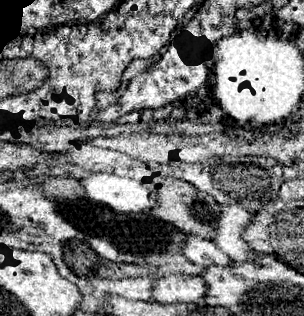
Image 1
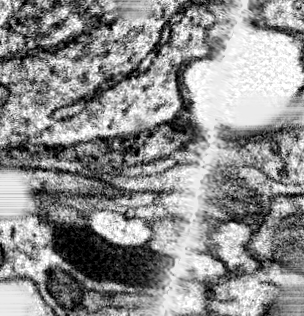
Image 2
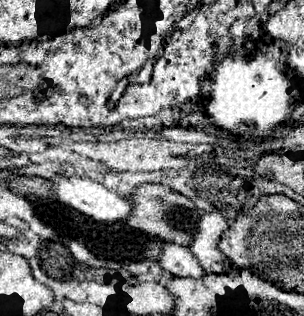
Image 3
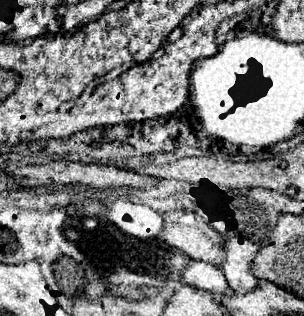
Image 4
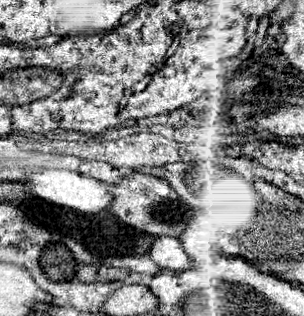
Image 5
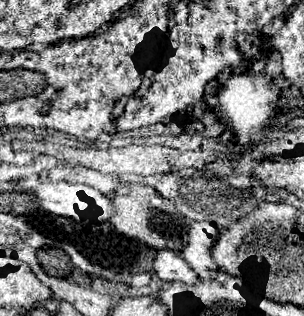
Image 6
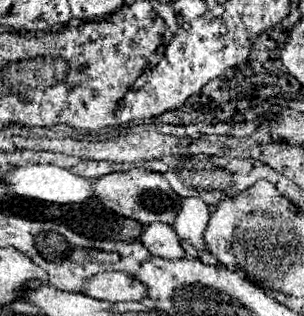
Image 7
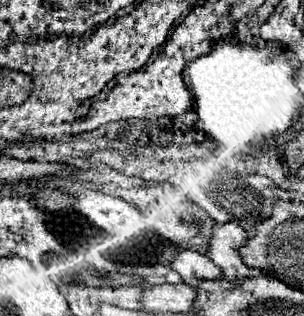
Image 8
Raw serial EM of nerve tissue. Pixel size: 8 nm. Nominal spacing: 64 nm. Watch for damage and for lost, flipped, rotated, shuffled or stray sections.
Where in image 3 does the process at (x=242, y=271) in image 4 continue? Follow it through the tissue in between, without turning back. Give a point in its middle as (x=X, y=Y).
(x=205, y=245)

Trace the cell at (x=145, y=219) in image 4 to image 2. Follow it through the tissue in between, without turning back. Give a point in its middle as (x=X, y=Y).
(x=113, y=227)

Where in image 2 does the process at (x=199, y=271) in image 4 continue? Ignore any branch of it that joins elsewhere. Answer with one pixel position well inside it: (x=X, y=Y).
(x=196, y=266)

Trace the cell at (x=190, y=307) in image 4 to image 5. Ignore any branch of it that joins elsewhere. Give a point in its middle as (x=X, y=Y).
(x=127, y=302)

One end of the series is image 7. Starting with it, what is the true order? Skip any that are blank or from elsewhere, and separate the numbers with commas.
7, 5, 6, 3, 1, 8, 2, 4

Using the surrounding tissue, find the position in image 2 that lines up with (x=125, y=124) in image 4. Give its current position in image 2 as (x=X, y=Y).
(x=116, y=139)

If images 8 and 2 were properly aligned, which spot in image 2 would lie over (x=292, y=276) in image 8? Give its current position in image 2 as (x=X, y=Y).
(x=294, y=262)

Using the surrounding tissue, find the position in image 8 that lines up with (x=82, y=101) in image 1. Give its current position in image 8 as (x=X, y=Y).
(x=69, y=112)

